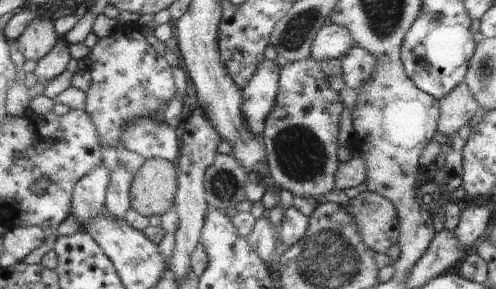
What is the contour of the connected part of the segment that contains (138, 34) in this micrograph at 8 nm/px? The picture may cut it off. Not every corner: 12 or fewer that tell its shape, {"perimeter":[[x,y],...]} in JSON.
{"perimeter":[[136,24],[91,52],[101,145],[175,98],[175,68]]}

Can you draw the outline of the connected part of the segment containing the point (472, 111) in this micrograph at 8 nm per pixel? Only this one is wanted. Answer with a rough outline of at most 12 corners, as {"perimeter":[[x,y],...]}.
{"perimeter":[[467,82],[441,102],[438,130],[448,137],[477,114]]}

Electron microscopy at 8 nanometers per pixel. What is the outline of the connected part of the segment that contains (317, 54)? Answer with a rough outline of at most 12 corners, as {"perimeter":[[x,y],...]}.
{"perimeter":[[332,23],[317,36],[312,57],[343,59],[358,43],[347,27]]}

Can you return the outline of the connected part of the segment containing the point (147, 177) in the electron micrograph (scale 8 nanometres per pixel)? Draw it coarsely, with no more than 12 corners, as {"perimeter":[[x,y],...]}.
{"perimeter":[[147,159],[131,178],[131,209],[161,218],[176,207],[180,171]]}

